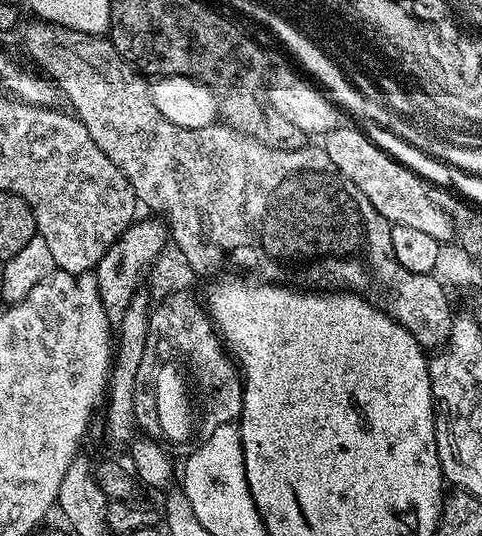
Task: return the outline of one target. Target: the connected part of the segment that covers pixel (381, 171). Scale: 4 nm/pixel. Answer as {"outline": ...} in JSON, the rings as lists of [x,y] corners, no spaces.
{"outline":[[[341,124],[335,130],[330,130],[322,139],[321,145],[324,152],[337,164],[341,176],[349,180],[365,196],[369,196],[369,204],[381,212],[381,216],[392,226],[409,224],[409,228],[418,228],[433,236],[440,244],[450,243],[455,236],[455,229],[449,216],[437,204],[429,200],[429,186],[419,175],[403,166],[395,158],[391,158],[377,144],[368,140],[366,133],[361,129],[354,130],[347,124]]]}

